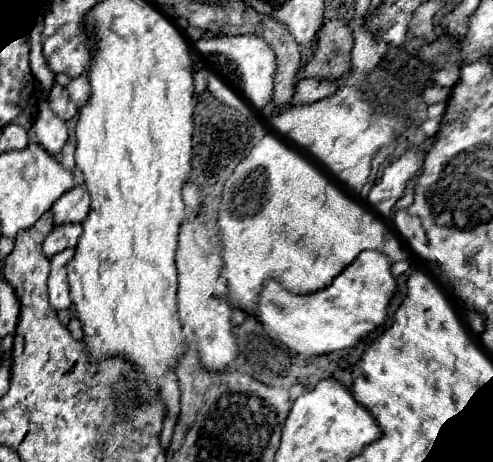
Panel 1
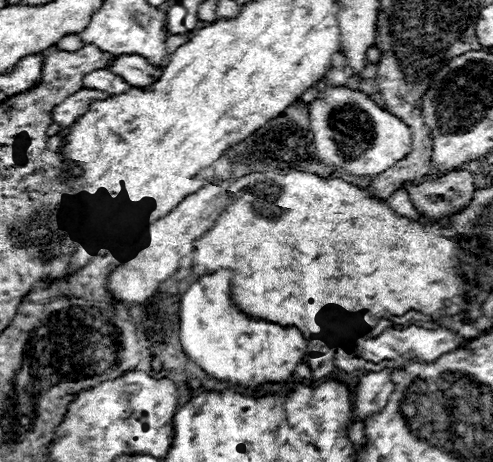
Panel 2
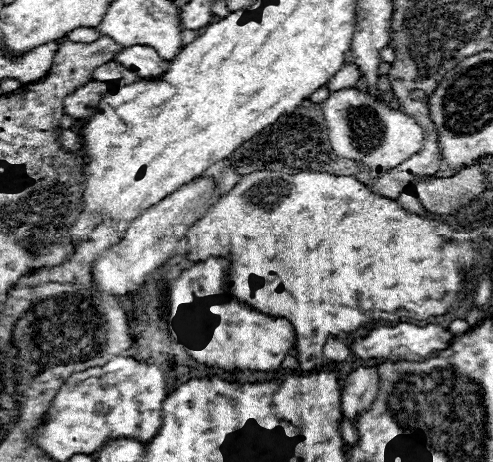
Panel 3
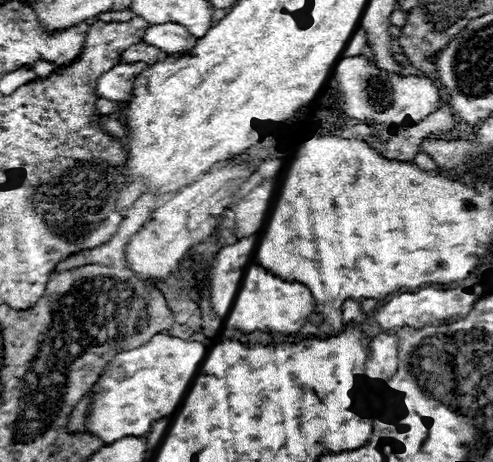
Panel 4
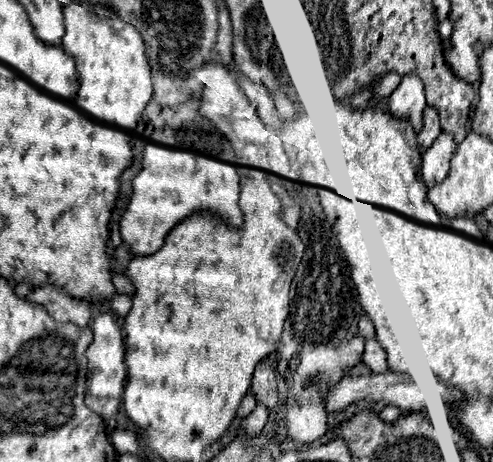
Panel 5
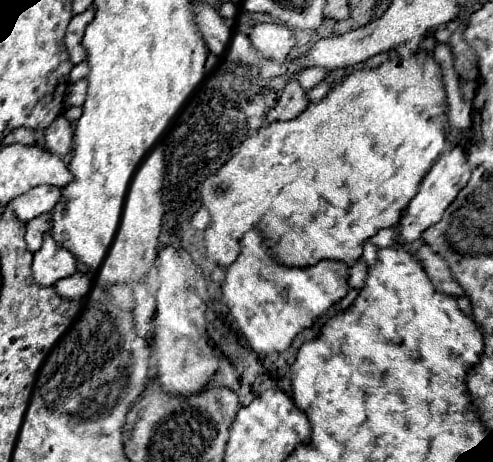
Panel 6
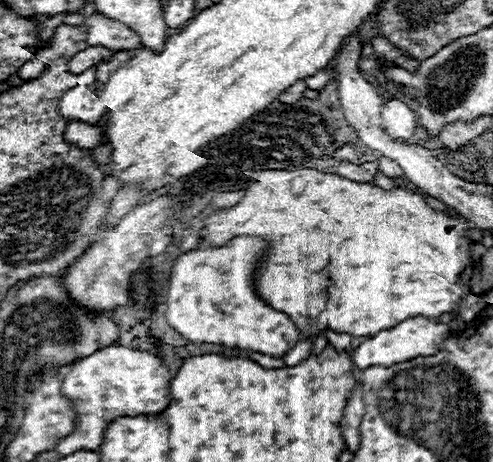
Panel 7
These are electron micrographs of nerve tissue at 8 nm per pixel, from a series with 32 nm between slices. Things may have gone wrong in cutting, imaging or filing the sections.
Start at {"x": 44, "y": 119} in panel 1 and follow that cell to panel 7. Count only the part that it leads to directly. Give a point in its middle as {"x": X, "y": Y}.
{"x": 184, "y": 7}

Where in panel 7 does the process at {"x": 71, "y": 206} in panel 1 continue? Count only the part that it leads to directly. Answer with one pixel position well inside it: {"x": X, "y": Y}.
{"x": 103, "y": 32}

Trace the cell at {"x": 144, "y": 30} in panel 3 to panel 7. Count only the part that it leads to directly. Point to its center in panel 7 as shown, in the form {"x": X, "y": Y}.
{"x": 134, "y": 4}

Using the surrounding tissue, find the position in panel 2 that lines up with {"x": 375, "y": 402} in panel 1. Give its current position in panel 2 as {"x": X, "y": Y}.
{"x": 184, "y": 436}

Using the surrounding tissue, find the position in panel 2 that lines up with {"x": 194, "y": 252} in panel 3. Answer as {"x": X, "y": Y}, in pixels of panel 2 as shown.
{"x": 202, "y": 262}

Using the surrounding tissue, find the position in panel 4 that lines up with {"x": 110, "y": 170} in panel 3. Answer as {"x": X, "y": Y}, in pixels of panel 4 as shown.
{"x": 146, "y": 150}

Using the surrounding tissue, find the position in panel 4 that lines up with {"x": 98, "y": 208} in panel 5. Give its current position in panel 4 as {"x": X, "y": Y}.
{"x": 283, "y": 353}

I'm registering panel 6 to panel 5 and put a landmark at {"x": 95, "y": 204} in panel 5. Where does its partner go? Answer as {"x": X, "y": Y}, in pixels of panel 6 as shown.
{"x": 354, "y": 331}

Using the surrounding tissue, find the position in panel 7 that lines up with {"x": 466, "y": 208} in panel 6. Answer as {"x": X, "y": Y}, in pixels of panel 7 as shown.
{"x": 414, "y": 376}

